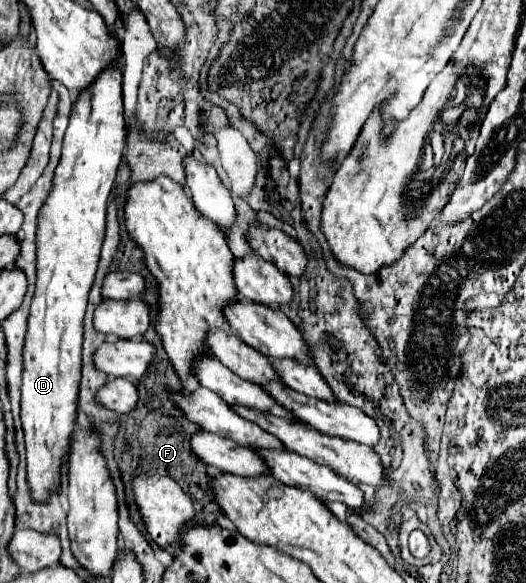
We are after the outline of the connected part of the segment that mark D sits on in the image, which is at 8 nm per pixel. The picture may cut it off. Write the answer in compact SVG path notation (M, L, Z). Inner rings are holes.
M117 63L105 69L89 91L79 95L51 191L41 207L41 221L37 221L37 289L27 317L21 387L27 479L33 501L49 497L69 451L81 381L83 317L103 245L107 199L125 149L125 125L121 65Z

